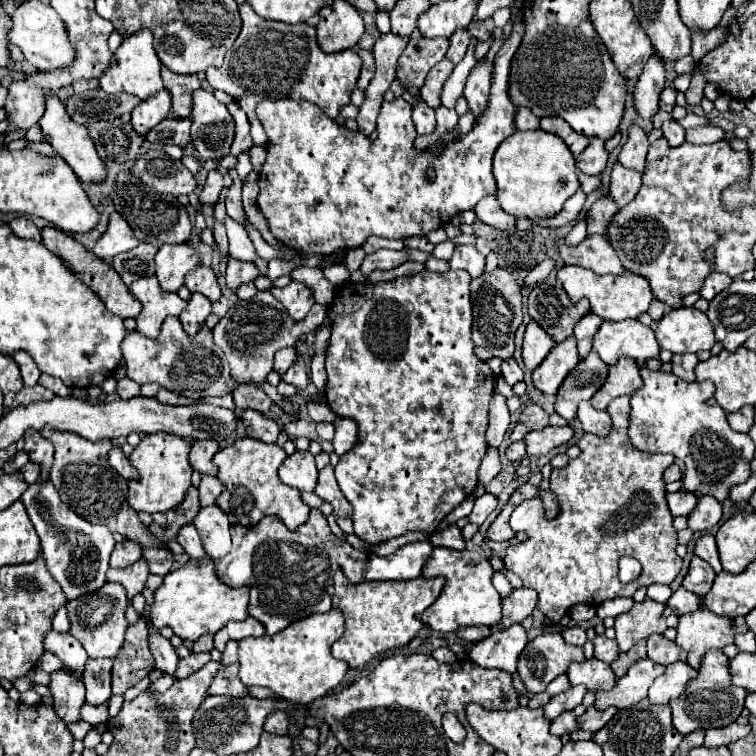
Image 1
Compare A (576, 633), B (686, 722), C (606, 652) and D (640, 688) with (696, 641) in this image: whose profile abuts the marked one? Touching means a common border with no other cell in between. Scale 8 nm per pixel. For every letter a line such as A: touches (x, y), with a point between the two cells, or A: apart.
A: apart
B: touches (705, 655)
C: apart
D: apart

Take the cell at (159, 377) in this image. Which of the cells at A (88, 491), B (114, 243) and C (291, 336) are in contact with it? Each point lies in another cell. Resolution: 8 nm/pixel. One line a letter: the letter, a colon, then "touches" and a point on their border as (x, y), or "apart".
A: apart
B: apart
C: touches (225, 358)

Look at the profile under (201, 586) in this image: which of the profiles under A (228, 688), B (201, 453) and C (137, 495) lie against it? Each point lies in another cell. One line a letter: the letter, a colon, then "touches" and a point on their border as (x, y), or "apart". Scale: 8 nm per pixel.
A: apart
B: apart
C: apart

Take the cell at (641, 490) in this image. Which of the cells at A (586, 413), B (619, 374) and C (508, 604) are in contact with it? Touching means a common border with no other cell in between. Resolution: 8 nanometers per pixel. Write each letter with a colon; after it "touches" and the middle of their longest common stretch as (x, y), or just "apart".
A: touches (608, 432)
B: touches (616, 398)
C: touches (536, 594)

